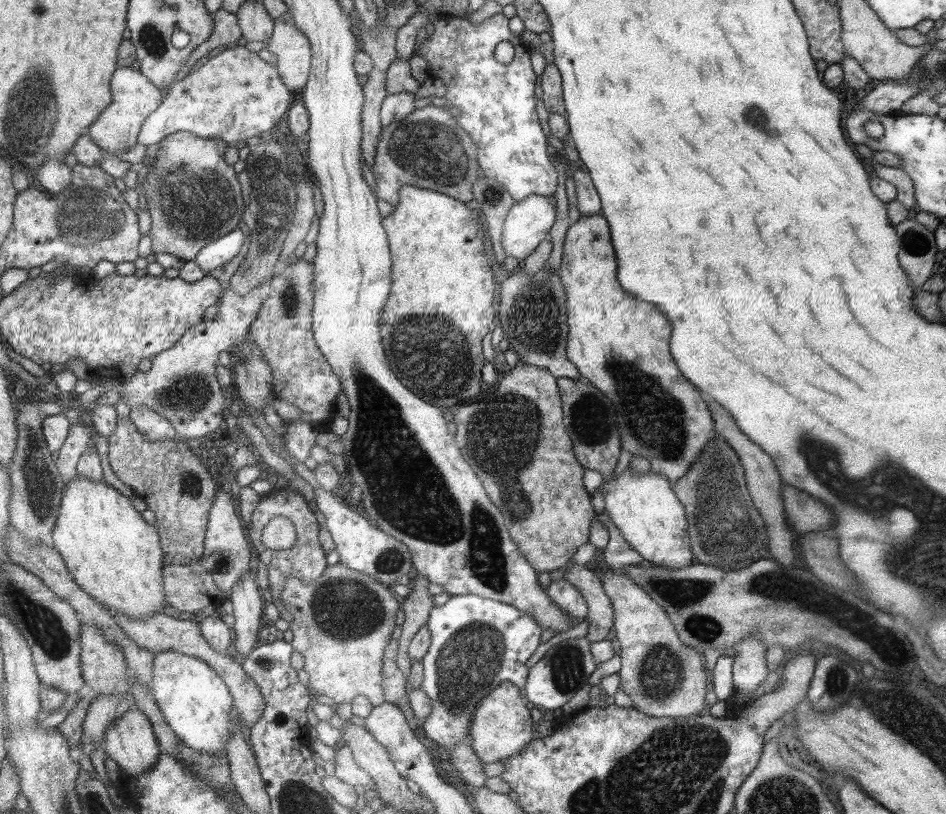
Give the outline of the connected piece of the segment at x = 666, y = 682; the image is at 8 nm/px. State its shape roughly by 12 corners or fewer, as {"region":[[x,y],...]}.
{"region":[[602,568],[618,688],[651,717],[703,708],[701,656],[665,610]]}

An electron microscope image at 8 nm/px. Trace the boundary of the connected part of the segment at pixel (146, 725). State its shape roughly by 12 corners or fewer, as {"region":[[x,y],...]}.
{"region":[[137,708],[104,734],[104,753],[126,775],[148,772],[161,754]]}

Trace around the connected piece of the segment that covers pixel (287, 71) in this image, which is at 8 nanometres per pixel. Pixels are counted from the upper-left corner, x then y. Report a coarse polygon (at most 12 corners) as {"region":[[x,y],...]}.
{"region":[[291,13],[275,20],[266,50],[281,82],[301,92],[311,46]]}

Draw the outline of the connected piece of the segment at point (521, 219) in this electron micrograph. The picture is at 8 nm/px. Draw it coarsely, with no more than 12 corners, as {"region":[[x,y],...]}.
{"region":[[552,197],[514,202],[501,229],[505,257],[533,253],[555,220]]}

